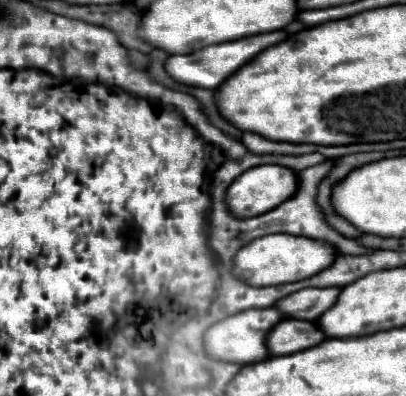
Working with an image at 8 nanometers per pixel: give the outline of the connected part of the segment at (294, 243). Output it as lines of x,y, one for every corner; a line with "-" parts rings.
266,235
262,239
256,239
254,243
248,243
246,247
242,247
242,251
238,251
234,259
234,275
256,287
294,283
332,267
336,255
338,251
334,249
334,245
326,241
296,235

